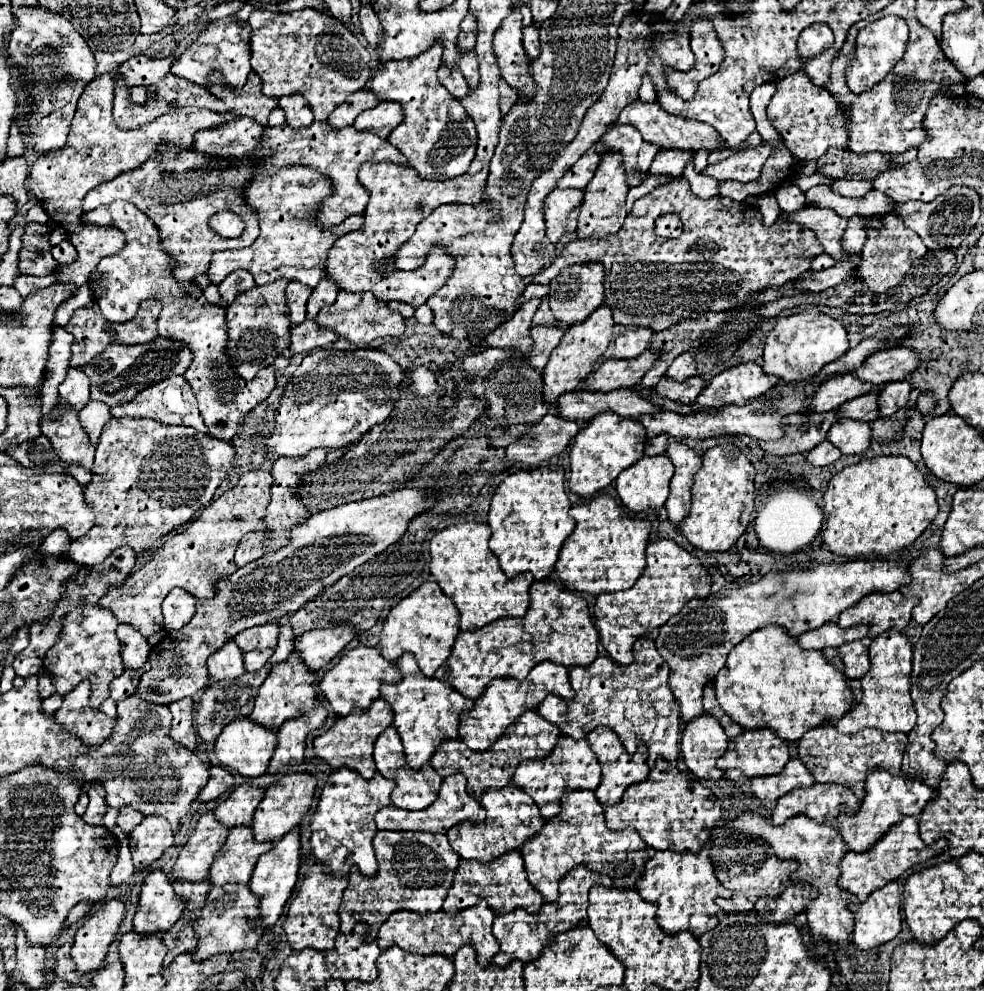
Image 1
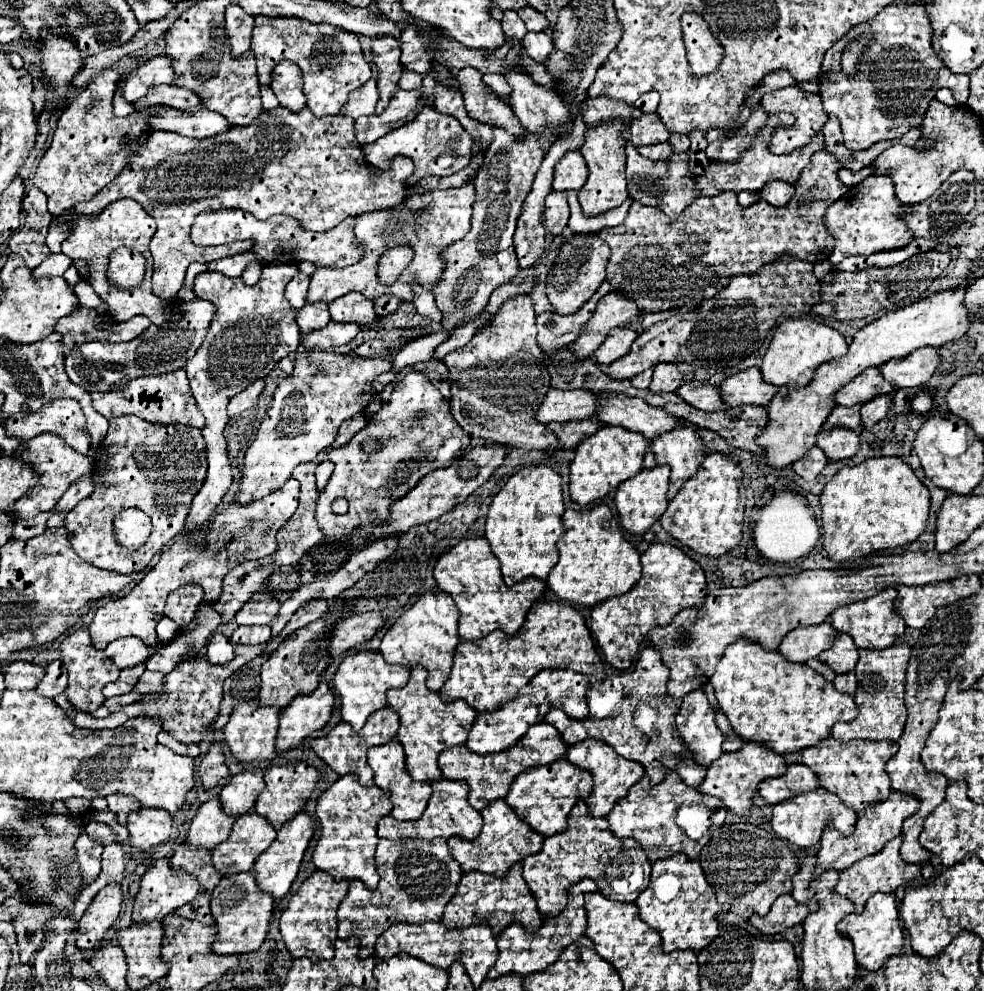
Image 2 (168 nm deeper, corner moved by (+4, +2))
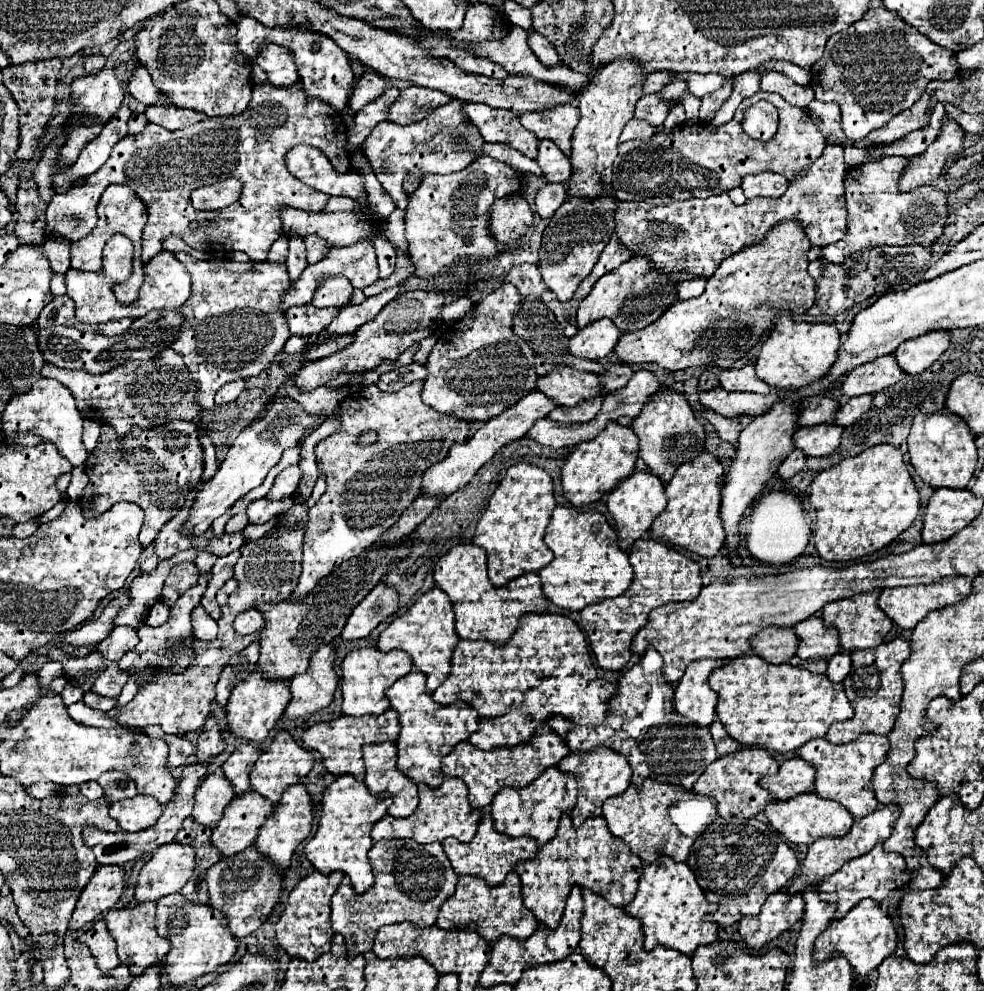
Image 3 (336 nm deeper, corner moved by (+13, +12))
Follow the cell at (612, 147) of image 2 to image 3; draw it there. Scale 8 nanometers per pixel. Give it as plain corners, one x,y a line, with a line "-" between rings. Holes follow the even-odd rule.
618,58
618,62
610,62
606,68
594,72
594,82
578,96
580,122
572,136
572,178
568,180
568,194
578,198
598,198
604,194
612,194
612,164
618,156
618,136
624,126
634,118
634,106
642,96
644,74
638,74
638,66
626,58

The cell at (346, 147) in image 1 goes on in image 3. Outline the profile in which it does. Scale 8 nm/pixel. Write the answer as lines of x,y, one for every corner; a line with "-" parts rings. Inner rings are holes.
256,84
252,92
252,100
248,108
238,116
226,116
226,118
206,118
194,126
182,128
182,130
166,130
158,124
146,124
146,130
142,130
138,136
124,136
114,148
108,158
108,162
94,174
90,174
80,188
72,188
66,194
56,194
46,210
46,228
54,238
62,238
68,242
80,240
96,226
94,222
94,210
102,196
102,192
110,184
122,184
136,192
136,196
146,204
148,210
148,222
142,232
142,262
148,264
158,252
162,252
162,244
168,236
180,236
190,248
204,250
204,252
232,252
240,250
250,256
250,260
260,262
266,260
268,250
274,240
282,236
282,226
278,222
278,206
290,204
294,208
302,208
308,212
322,212
330,200
328,194
322,194
314,188
308,188
302,184
296,176
292,176
286,168
286,152
292,146
308,144
316,146
324,152
324,156
330,160
336,172
348,172
350,168
350,156
346,150
348,132
346,126
342,126
342,116
336,110
330,110
324,102
318,102
316,98
306,98
302,94
302,86
290,86
290,88
276,88
268,84
-
226,176
234,176
242,182
242,194
240,198
220,210
194,210
190,202
190,192
204,184
214,184
216,180
222,180
-
208,218
214,224
206,230
190,230
190,220

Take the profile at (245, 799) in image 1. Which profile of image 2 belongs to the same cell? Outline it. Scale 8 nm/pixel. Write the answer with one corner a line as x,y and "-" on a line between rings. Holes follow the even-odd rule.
243,770
227,780
227,784
221,788
221,802
227,814
241,816
249,810
253,810
257,796
263,792
263,770

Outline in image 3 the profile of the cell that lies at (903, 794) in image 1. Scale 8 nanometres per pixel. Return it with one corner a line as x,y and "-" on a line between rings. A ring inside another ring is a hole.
882,804
874,812
870,812
868,816
856,818
846,836
842,836
842,838
818,838
816,842
812,842
810,848
808,848
808,854
806,854
802,866
800,866
800,876
792,878
786,892
788,894
800,894
806,886
820,884
828,874
834,874
836,870
840,870
842,864
846,864
848,860
870,852
876,842
880,842
880,840
884,842
890,836
890,830
892,830
898,814
900,814
900,810
898,810
896,804

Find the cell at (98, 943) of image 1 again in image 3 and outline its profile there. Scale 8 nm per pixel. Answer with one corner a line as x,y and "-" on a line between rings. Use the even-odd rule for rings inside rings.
100,866
78,898
70,930
82,930
86,924
98,920
106,910
114,908
122,896
122,888
124,870
120,872
120,866

